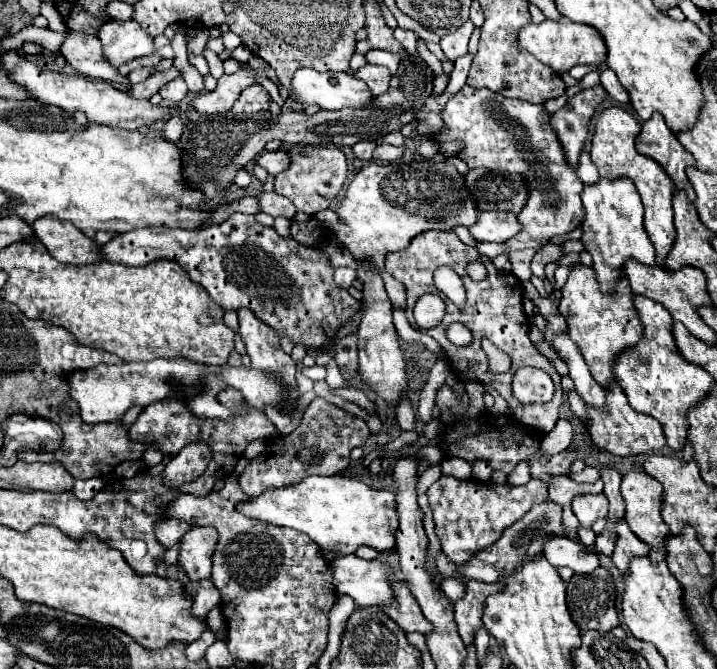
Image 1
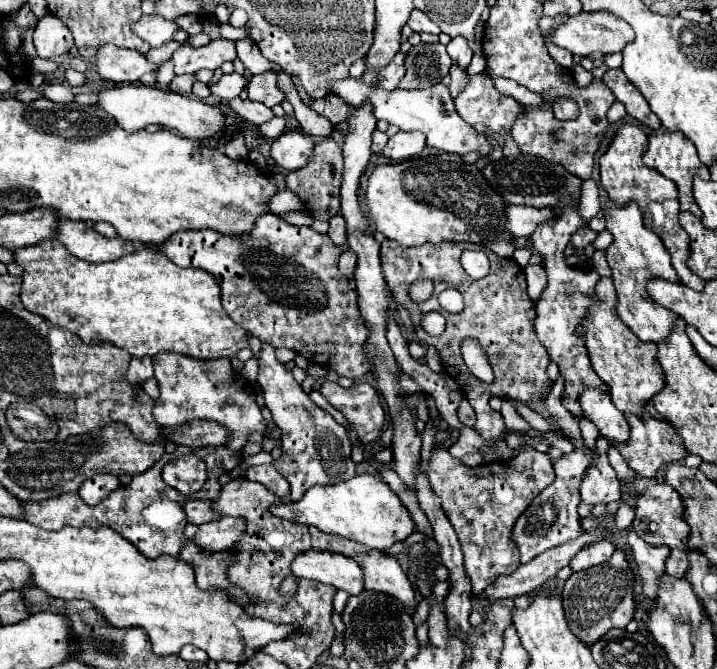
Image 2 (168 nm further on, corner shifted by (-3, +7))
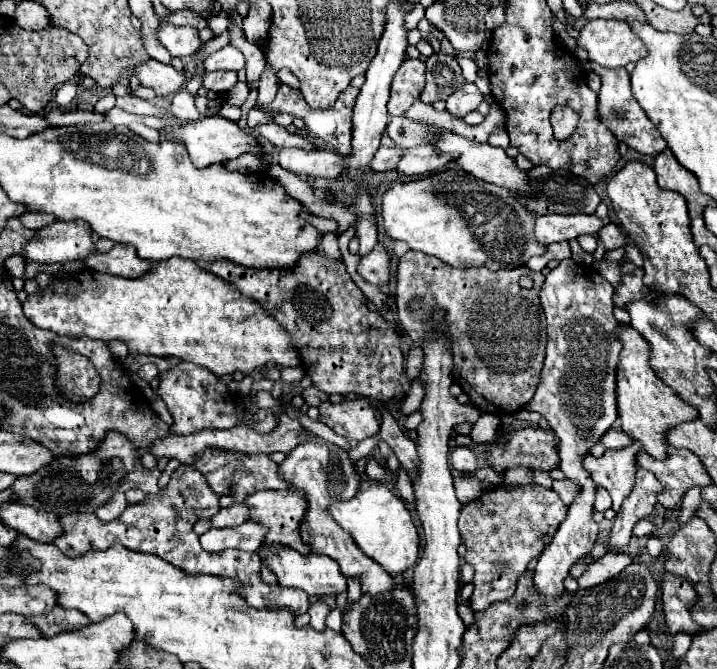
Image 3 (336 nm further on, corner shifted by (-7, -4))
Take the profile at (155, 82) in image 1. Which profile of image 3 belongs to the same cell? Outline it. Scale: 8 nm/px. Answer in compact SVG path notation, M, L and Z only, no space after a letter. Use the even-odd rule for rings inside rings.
M226 45L220 51L212 53L206 61L204 61L206 71L240 71L244 69L244 55L240 53L240 49Z

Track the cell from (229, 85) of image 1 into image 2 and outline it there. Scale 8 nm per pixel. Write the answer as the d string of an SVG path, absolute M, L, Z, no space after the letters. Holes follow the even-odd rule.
M236 96L236 98L232 98L232 100L224 102L224 104L230 106L238 116L244 116L248 122L258 124L258 126L274 118L274 114L272 114L272 110L270 110L268 106L256 104L256 102L252 102L252 100L242 100L240 96Z

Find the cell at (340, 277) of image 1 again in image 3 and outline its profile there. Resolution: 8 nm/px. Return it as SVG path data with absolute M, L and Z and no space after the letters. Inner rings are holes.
M376 243L376 247L364 255L358 263L358 273L370 281L372 285L388 285L390 281L390 253L382 243Z

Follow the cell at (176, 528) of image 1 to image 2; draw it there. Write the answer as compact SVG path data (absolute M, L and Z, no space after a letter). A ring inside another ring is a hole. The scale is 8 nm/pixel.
M189 499L183 506L184 512L186 512L186 518L190 524L206 524L206 522L212 522L212 520L218 520L216 512L212 512L212 502L208 500L191 500Z

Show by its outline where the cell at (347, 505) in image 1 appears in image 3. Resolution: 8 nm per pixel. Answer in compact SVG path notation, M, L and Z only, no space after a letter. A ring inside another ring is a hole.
M372 485L368 489L360 489L354 499L340 501L330 507L330 513L338 521L338 525L352 535L356 545L376 563L380 563L388 573L404 573L414 567L420 553L420 537L416 525L412 523L410 511L404 501L394 495L386 485Z

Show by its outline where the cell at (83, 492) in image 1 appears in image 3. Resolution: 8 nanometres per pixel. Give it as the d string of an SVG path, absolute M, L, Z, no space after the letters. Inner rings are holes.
M120 493L120 495L114 495L114 499L110 499L104 507L98 507L96 515L98 515L102 521L112 521L112 519L120 517L120 513L122 513L126 507L128 507L126 497L124 497L124 493Z

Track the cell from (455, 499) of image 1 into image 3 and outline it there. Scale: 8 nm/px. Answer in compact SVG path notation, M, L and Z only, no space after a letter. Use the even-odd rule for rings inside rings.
M540 485L488 489L480 499L462 509L458 527L466 543L464 559L474 567L474 595L470 599L470 607L474 611L482 611L488 605L514 595L518 577L552 541L556 529L566 517L566 511L568 507L560 501L556 491Z

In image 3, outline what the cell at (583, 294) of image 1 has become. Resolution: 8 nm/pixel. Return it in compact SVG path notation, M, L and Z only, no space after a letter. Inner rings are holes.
M620 325L618 337L624 343L620 371L616 375L616 399L618 399L618 417L622 431L632 439L640 441L642 449L654 459L666 459L668 457L666 433L684 421L694 421L698 417L698 411L696 407L680 399L680 395L672 391L672 387L660 381L660 377L650 367L650 345L638 331Z

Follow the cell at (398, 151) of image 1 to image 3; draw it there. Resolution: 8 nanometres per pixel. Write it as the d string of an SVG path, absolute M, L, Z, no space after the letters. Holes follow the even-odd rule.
M430 145L412 147L398 163L398 171L404 175L426 175L432 171L440 171L444 165L454 161L458 155L444 155Z

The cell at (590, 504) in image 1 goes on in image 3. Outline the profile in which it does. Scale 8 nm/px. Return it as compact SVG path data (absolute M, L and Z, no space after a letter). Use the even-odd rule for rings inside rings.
M598 487L594 509L596 509L596 511L606 511L606 509L610 509L610 507L612 507L612 499L610 499L608 491L606 491L606 489L602 489L602 487Z

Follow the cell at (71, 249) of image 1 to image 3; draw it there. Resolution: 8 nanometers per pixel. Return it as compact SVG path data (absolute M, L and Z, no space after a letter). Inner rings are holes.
M118 243L108 253L96 253L94 251L84 263L98 273L118 275L118 277L126 277L126 279L142 277L142 275L146 275L148 271L154 269L154 263L140 259L136 255L134 247L118 245Z

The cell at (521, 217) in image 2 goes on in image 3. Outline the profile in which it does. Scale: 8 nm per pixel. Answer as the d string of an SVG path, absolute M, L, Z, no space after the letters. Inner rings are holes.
M542 215L536 219L536 239L544 245L550 245L554 241L570 241L580 235L596 235L608 223L608 217L600 219L598 215Z

